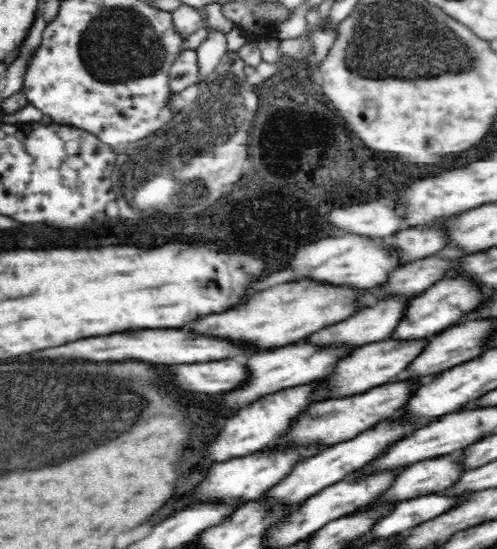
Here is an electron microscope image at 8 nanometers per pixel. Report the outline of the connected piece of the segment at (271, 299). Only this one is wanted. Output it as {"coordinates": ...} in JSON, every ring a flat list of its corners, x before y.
{"coordinates":[[278,284,268,288,252,298,252,302,244,308,230,310,220,316,208,316,204,320,194,322,190,328,204,334,228,336,232,340,246,340,258,346,286,346,298,340,306,340,308,336,340,324,363,308,360,298,368,294,368,289,352,288,314,288,314,284]]}

